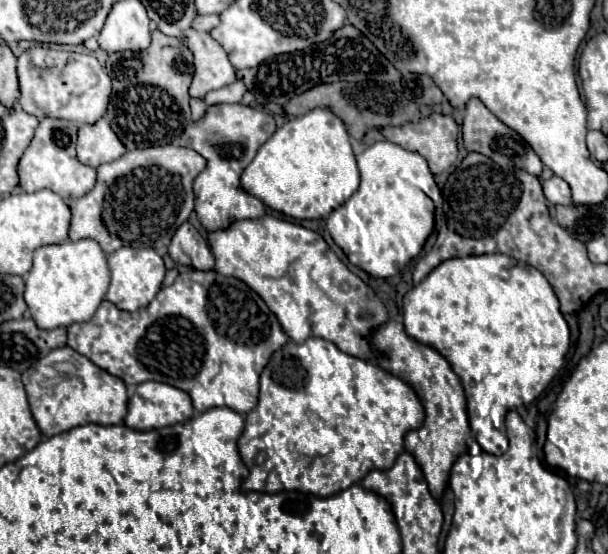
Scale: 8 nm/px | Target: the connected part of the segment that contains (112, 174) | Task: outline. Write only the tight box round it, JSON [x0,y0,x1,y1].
[68,145,204,253]

